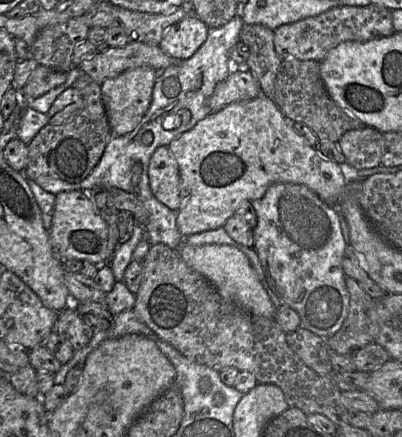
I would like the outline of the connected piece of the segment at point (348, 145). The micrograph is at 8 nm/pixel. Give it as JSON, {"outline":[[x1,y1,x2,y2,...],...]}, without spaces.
{"outline":[[370,127,347,131,337,142,348,165,356,170,375,168,381,165,383,134]]}

